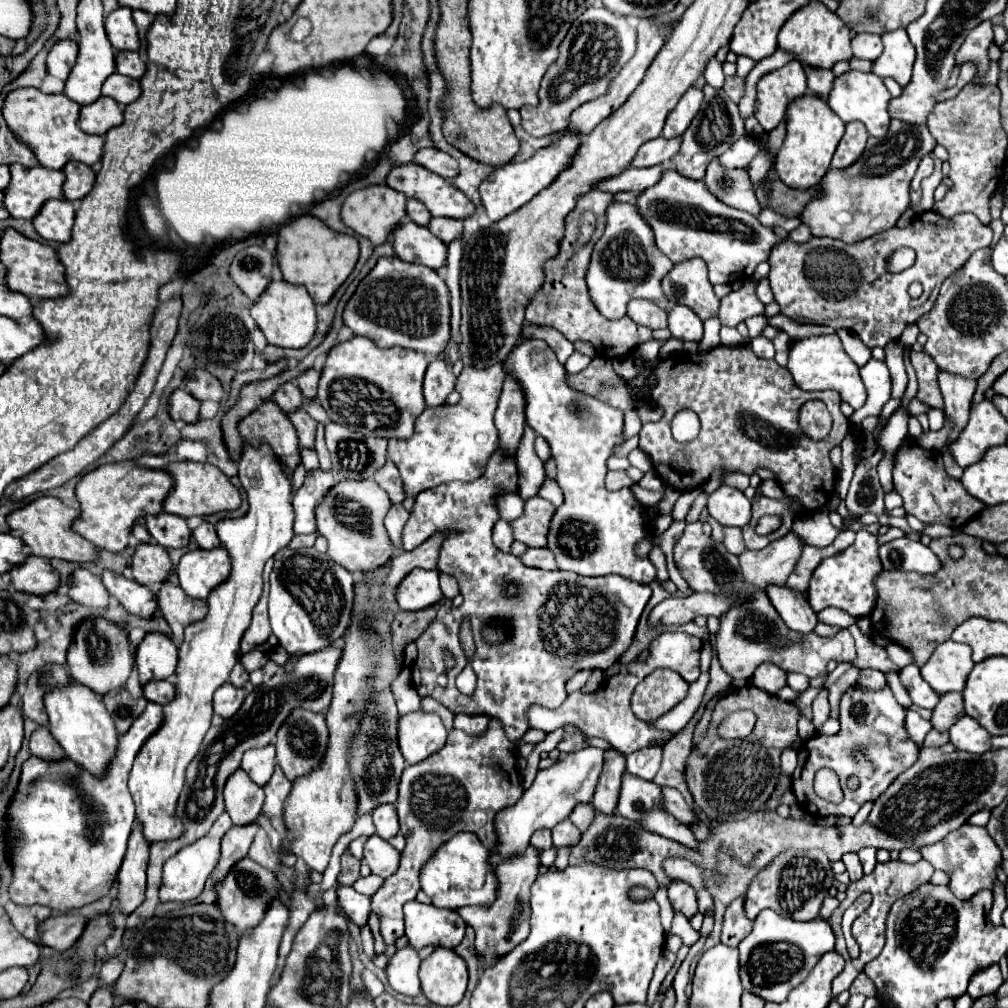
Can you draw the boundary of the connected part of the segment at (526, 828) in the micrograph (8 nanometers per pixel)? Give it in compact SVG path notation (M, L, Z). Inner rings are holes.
M588 746L574 754L562 754L554 766L540 770L534 784L524 792L518 804L496 816L498 846L496 852L490 854L492 866L500 864L500 860L506 860L512 854L520 854L520 850L524 852L532 832L536 832L538 828L554 828L560 820L566 820L578 804L590 802L598 778L602 774L602 764L604 764L604 750Z

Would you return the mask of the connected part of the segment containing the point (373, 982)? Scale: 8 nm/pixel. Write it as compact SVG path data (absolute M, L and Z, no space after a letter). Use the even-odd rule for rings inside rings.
M364 970L362 978L364 978L364 984L366 984L366 988L368 988L368 992L370 992L372 998L378 998L378 996L384 992L382 982L380 982L380 980L370 972L370 970Z

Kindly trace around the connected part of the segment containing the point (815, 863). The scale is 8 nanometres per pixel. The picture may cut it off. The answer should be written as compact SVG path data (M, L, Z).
M784 850L766 868L762 868L752 880L746 892L746 916L754 920L760 910L770 908L784 918L792 920L814 920L834 884L834 872L830 860L822 850Z

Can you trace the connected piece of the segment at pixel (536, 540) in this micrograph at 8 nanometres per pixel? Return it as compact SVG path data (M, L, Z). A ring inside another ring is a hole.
M534 496L532 500L526 502L524 514L520 516L520 520L512 522L514 538L518 542L524 542L530 548L544 548L548 544L546 536L548 536L548 528L554 512L556 508L548 500Z

